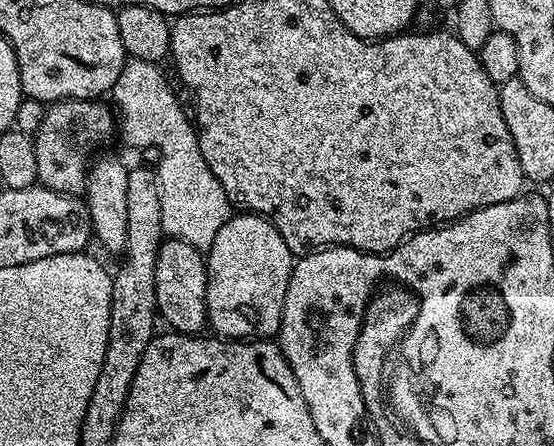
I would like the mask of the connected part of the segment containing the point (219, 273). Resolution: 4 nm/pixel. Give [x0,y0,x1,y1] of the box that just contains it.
[206,210,296,340]

